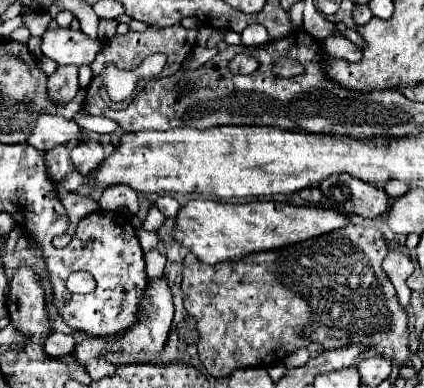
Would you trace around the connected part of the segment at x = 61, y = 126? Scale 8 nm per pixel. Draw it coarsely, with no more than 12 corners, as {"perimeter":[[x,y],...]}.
{"perimeter":[[39,117],[29,143],[51,151],[67,141],[85,141],[71,119]]}

